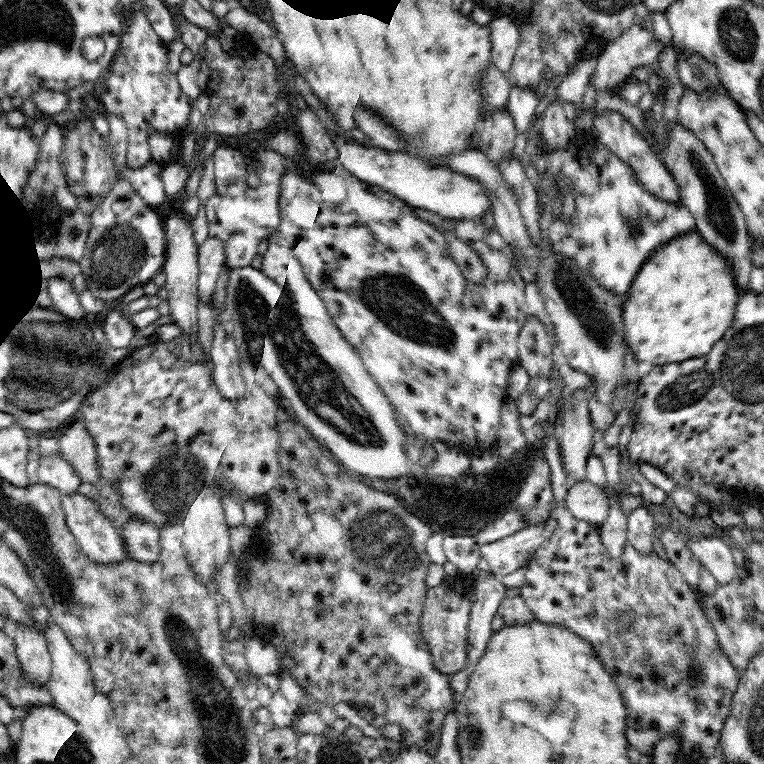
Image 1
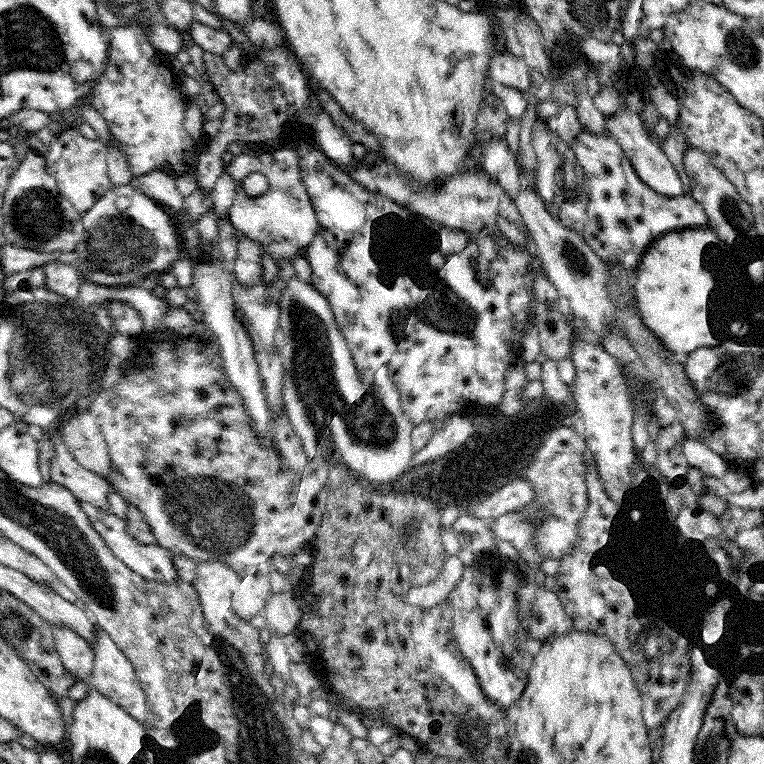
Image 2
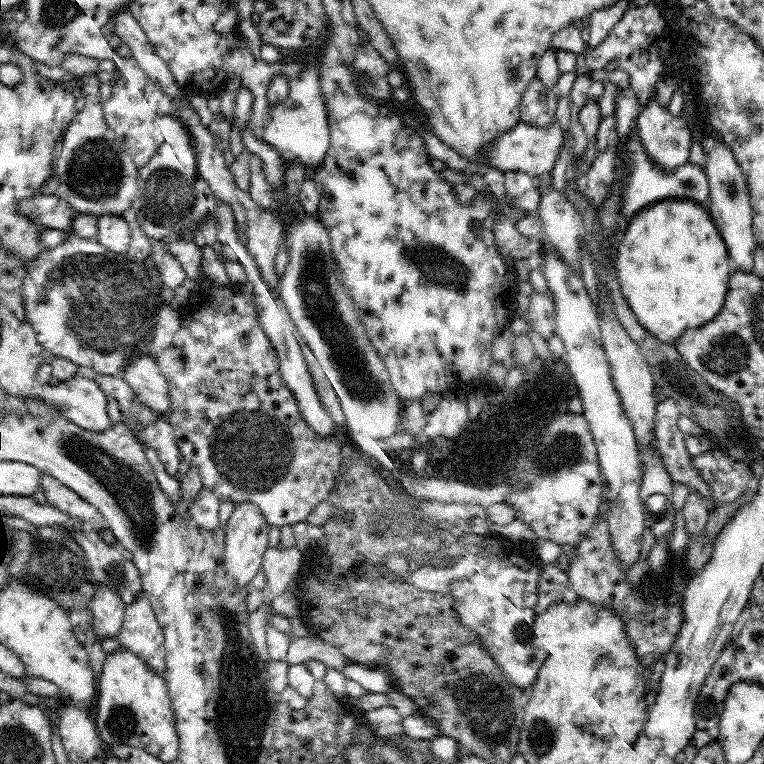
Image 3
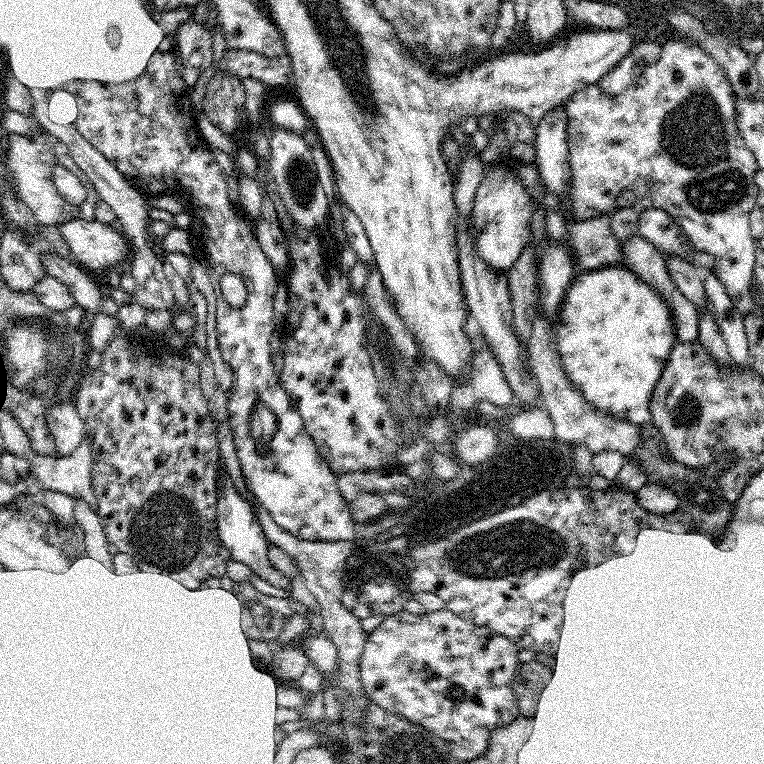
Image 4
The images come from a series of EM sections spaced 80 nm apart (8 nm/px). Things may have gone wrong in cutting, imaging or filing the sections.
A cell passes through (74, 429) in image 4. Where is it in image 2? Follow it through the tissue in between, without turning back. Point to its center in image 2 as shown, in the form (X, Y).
(80, 434)

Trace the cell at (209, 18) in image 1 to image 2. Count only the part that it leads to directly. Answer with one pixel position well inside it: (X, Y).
(220, 42)

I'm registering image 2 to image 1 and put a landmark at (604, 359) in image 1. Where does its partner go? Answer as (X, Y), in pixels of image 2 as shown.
(630, 335)

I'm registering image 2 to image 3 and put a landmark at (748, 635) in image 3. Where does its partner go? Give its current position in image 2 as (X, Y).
(745, 680)

